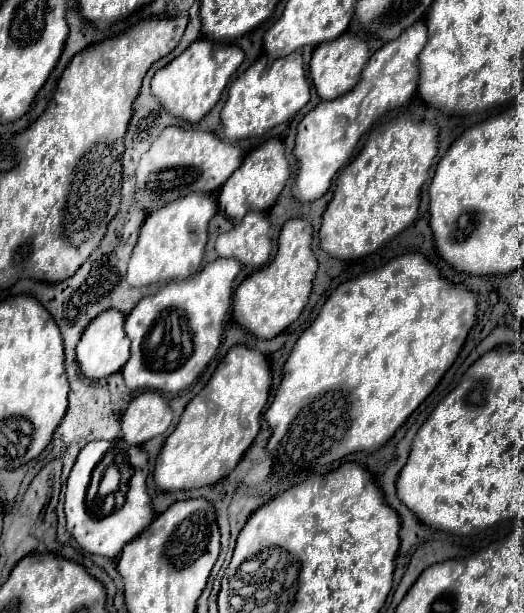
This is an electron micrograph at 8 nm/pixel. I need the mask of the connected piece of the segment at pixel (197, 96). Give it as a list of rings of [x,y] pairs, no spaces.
[[[199,38],[181,56],[155,72],[151,80],[151,92],[173,116],[187,122],[199,122],[219,102],[221,92],[225,90],[229,78],[241,66],[241,62],[243,50],[239,46]]]

